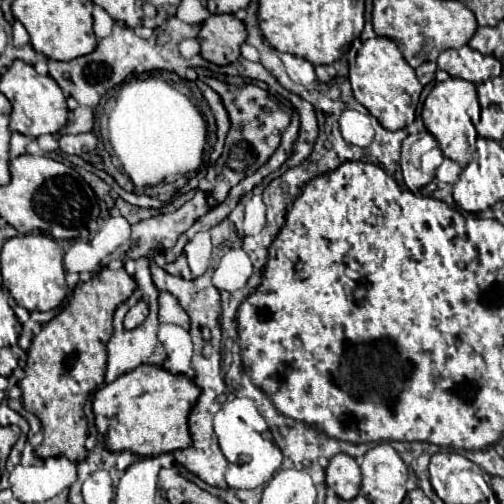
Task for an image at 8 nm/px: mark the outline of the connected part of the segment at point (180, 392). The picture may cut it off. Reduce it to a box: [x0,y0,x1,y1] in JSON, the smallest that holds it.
[93,364,201,456]

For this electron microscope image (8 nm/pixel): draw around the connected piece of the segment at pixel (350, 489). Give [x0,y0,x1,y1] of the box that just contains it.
[325,454,361,500]

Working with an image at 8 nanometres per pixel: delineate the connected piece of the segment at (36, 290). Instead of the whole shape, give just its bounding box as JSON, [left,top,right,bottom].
[1,234,67,312]

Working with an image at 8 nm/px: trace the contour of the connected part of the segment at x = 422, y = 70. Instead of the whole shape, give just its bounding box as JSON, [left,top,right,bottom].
[415,62,437,84]

